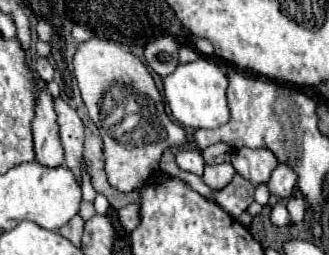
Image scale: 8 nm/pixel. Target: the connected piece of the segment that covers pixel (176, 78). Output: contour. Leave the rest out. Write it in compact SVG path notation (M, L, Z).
M200 57L192 63L178 65L176 71L164 79L164 97L170 105L172 117L180 125L192 129L214 129L230 119L230 111L226 107L226 87L226 73L214 61Z

